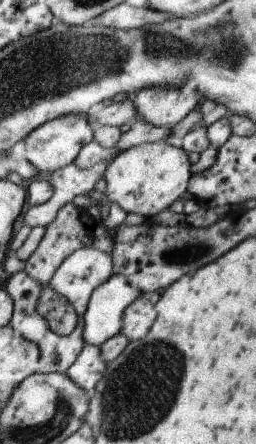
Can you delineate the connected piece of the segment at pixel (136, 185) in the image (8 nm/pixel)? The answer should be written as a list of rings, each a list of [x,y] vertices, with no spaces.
[[[168,140],[134,146],[109,162],[105,175],[105,194],[110,203],[120,206],[124,213],[152,219],[188,192],[191,165],[187,153],[178,144]]]

